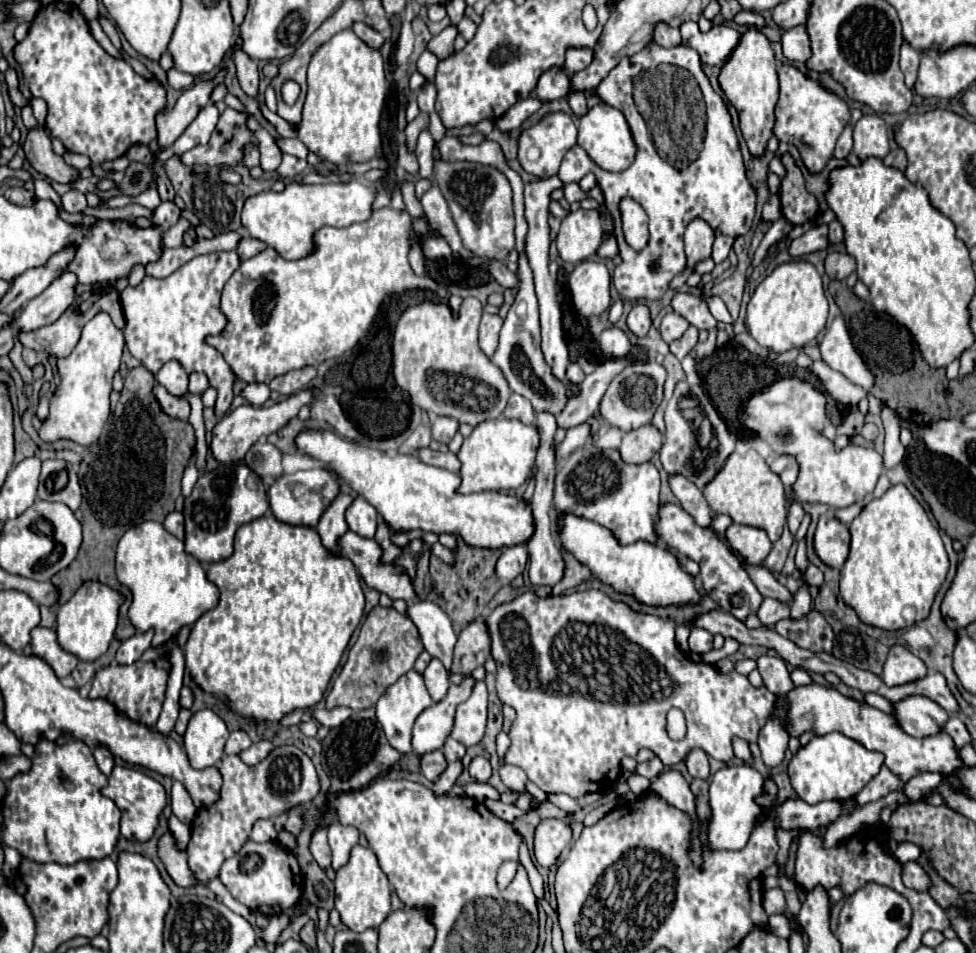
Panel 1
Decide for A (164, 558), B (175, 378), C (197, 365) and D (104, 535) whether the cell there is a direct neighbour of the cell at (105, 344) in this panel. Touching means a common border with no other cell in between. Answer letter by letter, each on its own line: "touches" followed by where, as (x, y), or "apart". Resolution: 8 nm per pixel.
A: apart
B: apart
C: touches (124, 337)
D: touches (97, 440)

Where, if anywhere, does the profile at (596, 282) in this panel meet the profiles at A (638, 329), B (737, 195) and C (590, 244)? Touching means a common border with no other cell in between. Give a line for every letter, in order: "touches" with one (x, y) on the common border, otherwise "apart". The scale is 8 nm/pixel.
A: apart
B: touches (610, 281)
C: touches (583, 260)

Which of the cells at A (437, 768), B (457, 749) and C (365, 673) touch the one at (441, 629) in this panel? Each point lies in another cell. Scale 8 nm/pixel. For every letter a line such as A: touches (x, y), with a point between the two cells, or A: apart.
A: apart
B: apart
C: touches (416, 630)

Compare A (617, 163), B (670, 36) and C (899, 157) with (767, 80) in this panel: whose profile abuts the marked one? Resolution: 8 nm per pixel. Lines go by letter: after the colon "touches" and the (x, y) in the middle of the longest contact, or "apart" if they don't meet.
A: apart
B: apart
C: apart

